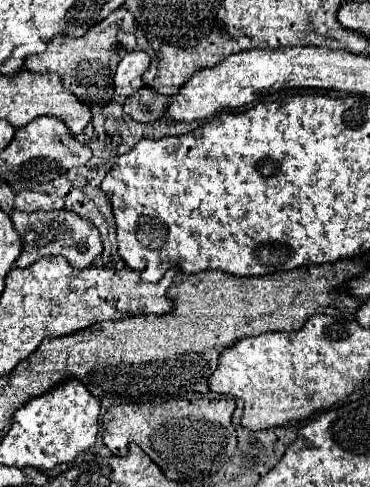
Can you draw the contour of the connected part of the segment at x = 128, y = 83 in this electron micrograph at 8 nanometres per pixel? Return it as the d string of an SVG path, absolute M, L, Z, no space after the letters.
M141 50L127 52L125 58L119 62L115 78L113 78L115 80L115 94L125 100L129 94L137 92L143 86L141 76L149 68L149 62L151 62L151 58Z

